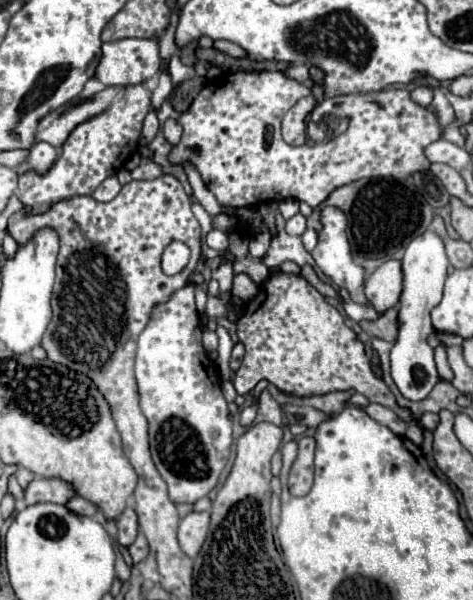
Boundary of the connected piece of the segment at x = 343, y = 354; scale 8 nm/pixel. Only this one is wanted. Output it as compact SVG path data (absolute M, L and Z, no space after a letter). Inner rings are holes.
M275 272L267 282L263 282L259 294L247 304L247 310L237 320L237 334L239 342L245 346L241 368L233 380L239 394L253 390L259 380L269 380L285 394L295 396L327 394L353 388L367 396L369 402L397 410L397 414L409 426L405 436L417 446L423 442L425 428L437 428L437 414L423 414L421 426L409 420L409 410L399 408L393 392L373 374L363 342L345 324L343 316L301 276ZM253 304L259 304L259 308L253 308Z

